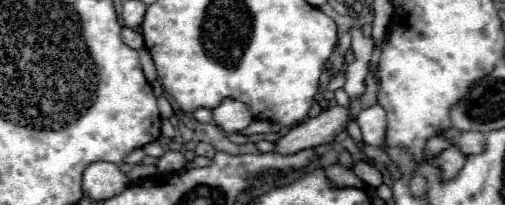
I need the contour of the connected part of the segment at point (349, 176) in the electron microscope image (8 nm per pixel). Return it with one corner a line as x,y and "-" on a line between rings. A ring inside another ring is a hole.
333,164
327,168
327,178
333,186
337,188
345,188
345,186
363,186
363,182
355,176
353,170
349,168
343,168
339,164

